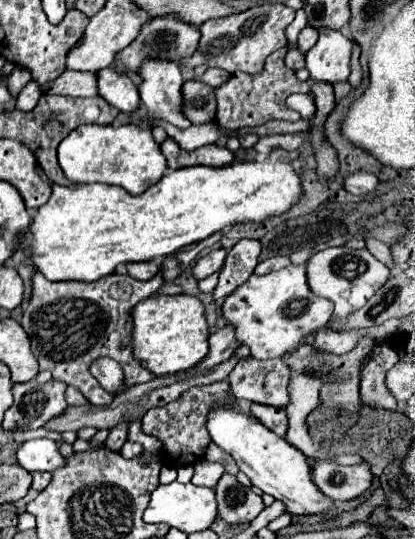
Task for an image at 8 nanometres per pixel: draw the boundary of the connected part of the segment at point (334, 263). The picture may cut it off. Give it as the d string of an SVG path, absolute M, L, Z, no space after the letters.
M330 247L316 253L308 261L308 285L316 295L334 303L334 317L344 317L360 307L388 281L390 269L380 263L370 251L356 251L348 247Z

